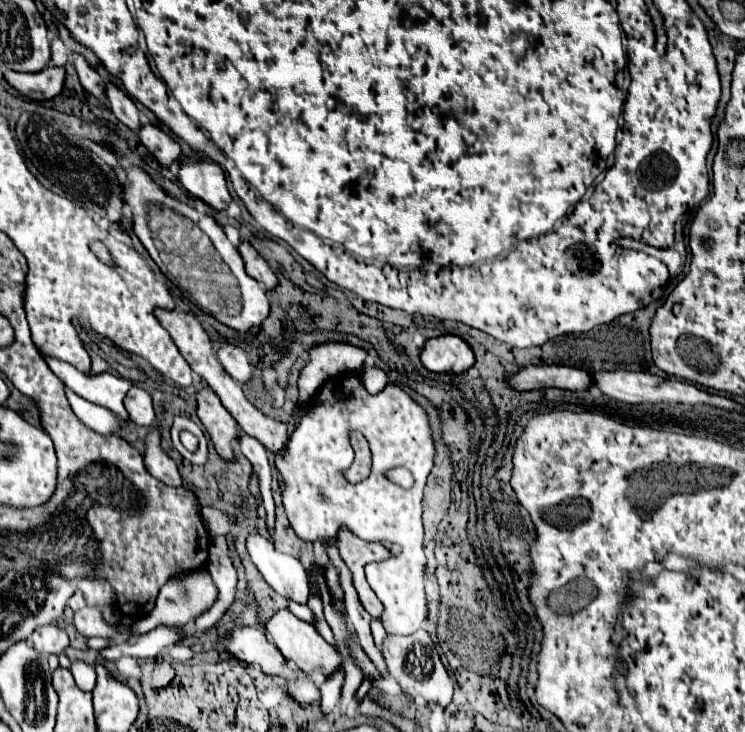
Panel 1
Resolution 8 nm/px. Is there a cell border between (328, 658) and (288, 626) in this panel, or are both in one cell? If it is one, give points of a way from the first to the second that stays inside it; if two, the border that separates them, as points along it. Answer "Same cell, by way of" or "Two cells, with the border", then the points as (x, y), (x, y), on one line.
Same cell, by way of (305, 648)

